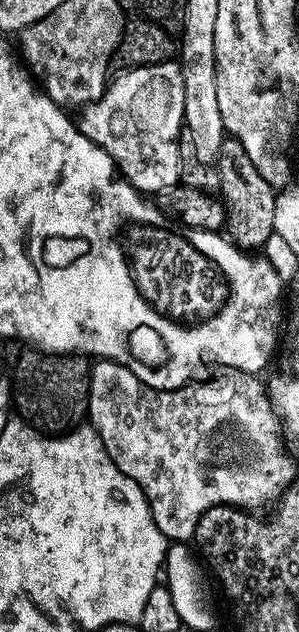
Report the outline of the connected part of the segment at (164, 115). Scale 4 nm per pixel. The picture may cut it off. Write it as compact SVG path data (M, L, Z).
M179 60L138 65L124 71L121 77L113 76L104 96L92 105L83 106L80 115L78 124L82 132L110 155L120 176L141 193L159 195L181 184L184 80Z

